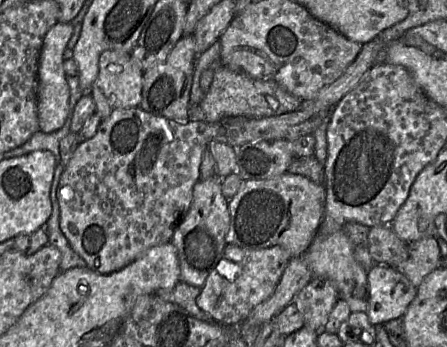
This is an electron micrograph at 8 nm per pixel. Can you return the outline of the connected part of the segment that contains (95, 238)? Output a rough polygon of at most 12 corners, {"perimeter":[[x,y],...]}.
{"perimeter":[[114,110],[57,189],[61,231],[116,272],[171,242],[211,142],[313,134],[330,113],[180,123]]}

